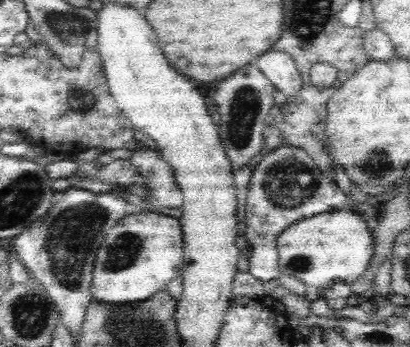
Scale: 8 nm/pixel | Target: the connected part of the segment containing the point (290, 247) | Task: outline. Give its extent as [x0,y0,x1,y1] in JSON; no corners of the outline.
[276,210,375,288]

